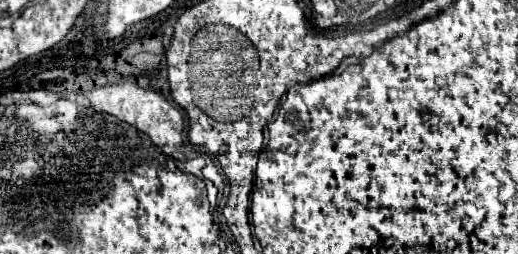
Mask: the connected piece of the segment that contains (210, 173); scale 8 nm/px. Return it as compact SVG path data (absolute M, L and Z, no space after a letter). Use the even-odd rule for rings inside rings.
M203 154L203 158L205 158L205 168L201 170L203 178L205 178L205 180L211 180L211 182L213 182L213 184L215 184L215 186L217 186L217 188L223 192L223 186L225 186L225 184L223 184L221 174L217 172L217 166L213 164L213 160L211 160L209 156L205 156L205 154Z

